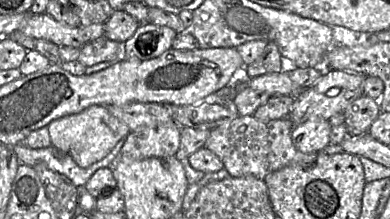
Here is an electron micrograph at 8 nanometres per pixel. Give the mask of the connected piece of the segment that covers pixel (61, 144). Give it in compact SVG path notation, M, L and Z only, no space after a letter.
M92 105L78 114L64 116L48 125L51 146L70 155L81 168L87 168L103 159L131 132L129 127L114 117L105 106Z

